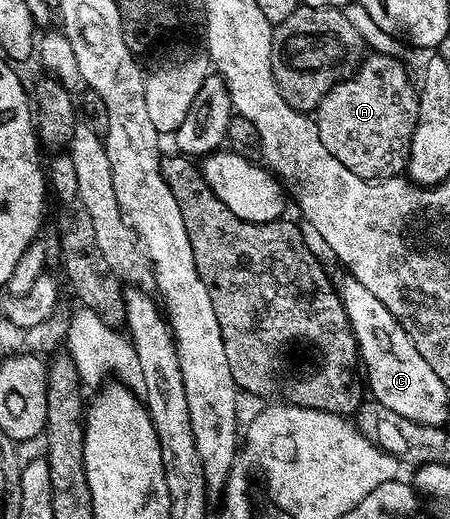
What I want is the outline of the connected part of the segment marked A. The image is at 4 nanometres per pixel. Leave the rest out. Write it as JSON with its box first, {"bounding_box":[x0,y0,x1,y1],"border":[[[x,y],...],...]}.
{"bounding_box":[313,53,419,180],"border":[[[368,53],[359,64],[359,69],[349,78],[337,83],[319,101],[313,121],[321,136],[321,144],[329,148],[329,156],[341,160],[349,172],[368,180],[382,180],[402,175],[407,169],[407,157],[413,140],[415,125],[419,119],[419,95],[416,83],[411,82],[407,70],[391,54]]]}

